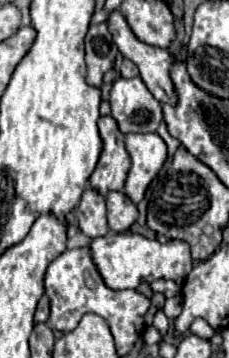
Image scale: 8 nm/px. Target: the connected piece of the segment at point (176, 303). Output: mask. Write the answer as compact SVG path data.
M176 296L170 299L166 299L163 311L169 319L175 319L182 312L182 300L181 297Z

